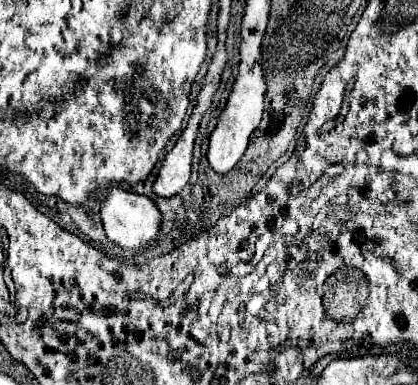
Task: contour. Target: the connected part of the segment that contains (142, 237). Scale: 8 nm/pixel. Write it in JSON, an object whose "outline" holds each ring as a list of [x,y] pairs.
{"outline":[[[113,188],[107,198],[103,200],[103,208],[101,208],[101,220],[107,232],[107,238],[121,246],[121,248],[139,248],[143,244],[147,244],[151,238],[157,236],[159,228],[161,228],[161,212],[157,208],[157,204],[143,196],[143,194],[135,194],[135,192],[127,192],[121,188]]]}

